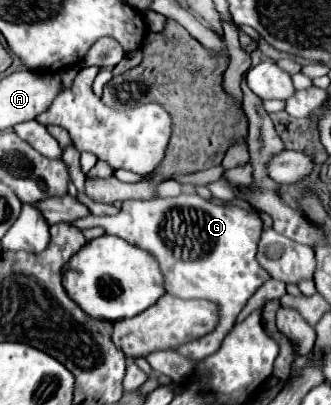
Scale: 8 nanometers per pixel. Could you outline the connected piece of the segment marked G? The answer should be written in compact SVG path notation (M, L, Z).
M180 194L176 198L154 198L154 200L126 200L120 208L120 212L116 216L86 216L86 218L78 218L72 222L72 226L78 226L80 230L84 228L92 228L92 226L100 226L104 228L108 234L114 234L118 238L126 238L130 244L136 244L148 252L152 252L156 256L156 260L160 262L162 272L166 274L166 292L178 298L206 298L218 304L220 308L220 322L218 326L208 334L202 336L194 342L182 344L176 348L176 352L184 358L190 360L204 360L206 356L214 354L224 336L230 332L230 328L234 326L236 316L240 314L240 310L246 306L248 298L270 278L266 274L266 270L262 270L262 266L258 266L256 260L256 248L260 242L260 234L262 234L262 218L252 210L252 208L240 208L236 204L226 204L220 206L212 200L204 200L198 194L194 196L186 196Z

